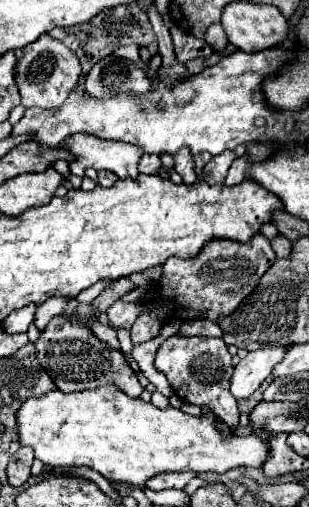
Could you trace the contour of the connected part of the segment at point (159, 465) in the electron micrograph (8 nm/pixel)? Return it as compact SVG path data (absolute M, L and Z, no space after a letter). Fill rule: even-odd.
M108 385L108 387L98 387L98 389L82 391L82 393L62 393L56 389L40 397L30 397L16 411L16 433L18 433L20 445L32 447L36 453L36 459L50 465L52 469L54 467L60 467L60 469L88 467L88 469L98 471L108 481L122 483L122 485L144 487L146 481L158 473L176 471L224 473L234 467L246 467L246 465L260 467L266 461L268 443L260 441L256 435L248 435L248 437L230 435L228 439L224 439L216 431L214 419L216 417L212 413L192 417L174 407L158 409L152 403L144 403L142 399L126 397L126 393L122 393L114 385Z

